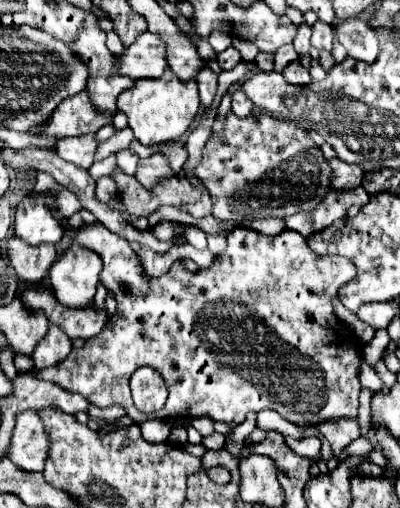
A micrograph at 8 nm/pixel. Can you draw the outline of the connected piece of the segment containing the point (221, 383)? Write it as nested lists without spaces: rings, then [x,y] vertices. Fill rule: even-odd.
[[[46,192],[44,202],[50,212],[62,220],[64,230],[72,232],[72,244],[92,248],[102,258],[104,268],[100,272],[100,282],[114,296],[118,306],[116,314],[112,316],[110,328],[104,326],[98,336],[86,340],[82,348],[72,350],[70,356],[62,362],[46,370],[34,370],[38,378],[56,382],[70,392],[80,392],[100,408],[122,406],[136,424],[154,418],[168,420],[182,416],[210,416],[212,420],[232,422],[232,426],[236,426],[244,422],[248,412],[260,412],[266,408],[276,410],[282,418],[298,426],[318,424],[328,418],[356,418],[362,340],[356,338],[356,334],[352,334],[350,328],[336,316],[332,304],[332,300],[338,296],[338,290],[346,282],[356,278],[356,266],[348,258],[312,256],[312,252],[308,252],[304,236],[292,230],[284,230],[276,236],[264,236],[246,226],[234,226],[228,234],[226,252],[216,256],[210,268],[192,274],[184,268],[182,262],[174,262],[164,276],[148,280],[146,276],[142,276],[139,257],[124,238],[112,234],[102,224],[72,230],[68,226],[68,220],[62,218],[52,192]],[[140,366],[156,368],[166,380],[168,400],[164,404],[164,410],[144,414],[134,406],[128,382],[134,370]]]

